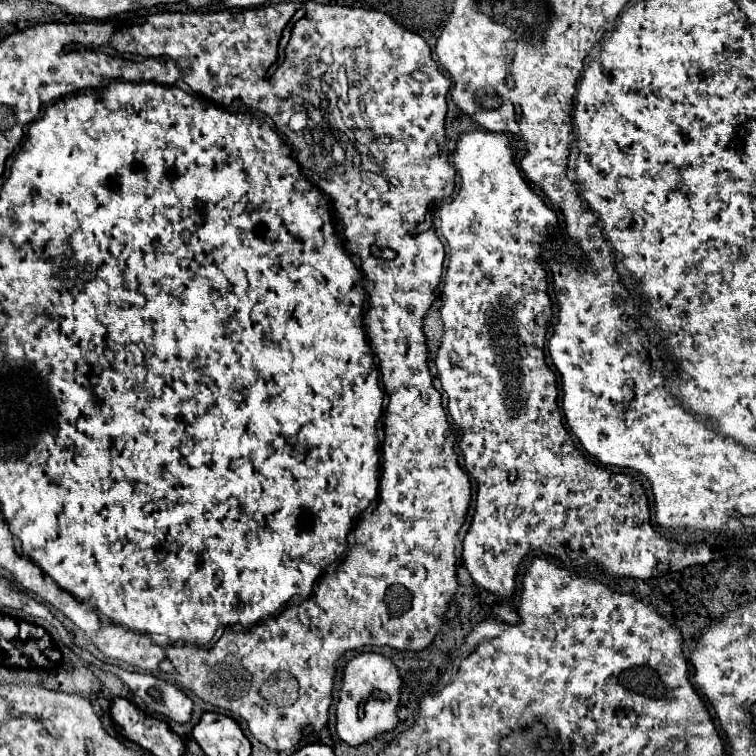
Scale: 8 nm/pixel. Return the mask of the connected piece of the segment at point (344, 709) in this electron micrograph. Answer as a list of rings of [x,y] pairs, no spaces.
[[[360,653],[352,657],[344,667],[340,699],[336,707],[336,731],[342,741],[348,745],[360,745],[380,733],[392,731],[398,723],[396,709],[400,699],[402,679],[398,669],[390,659],[380,653]]]

